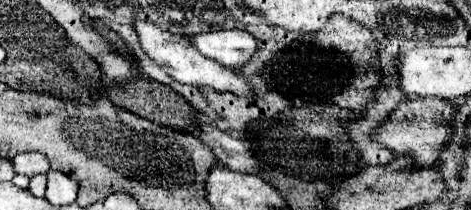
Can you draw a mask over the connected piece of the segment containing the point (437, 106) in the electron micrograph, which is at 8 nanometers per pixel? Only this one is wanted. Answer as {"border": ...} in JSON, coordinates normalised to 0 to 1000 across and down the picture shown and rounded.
{"border":[[[900,462],[900,471],[862,471],[837,519],[820,586],[807,595],[790,633],[790,671],[803,690],[820,690],[841,738],[866,738],[879,757],[879,805],[917,795],[917,776],[930,757],[938,710],[955,671],[955,576],[964,557],[964,490],[930,462]]]}

